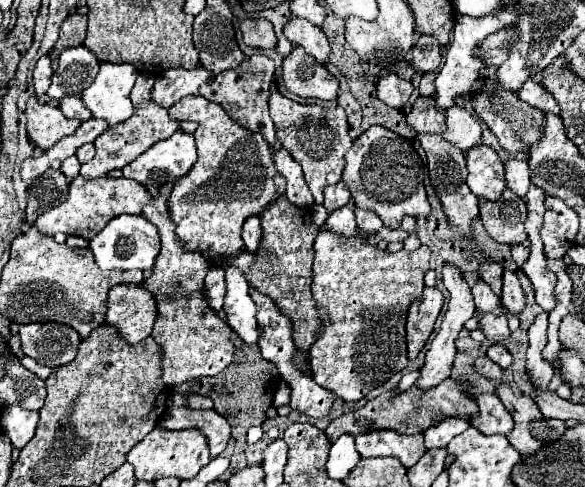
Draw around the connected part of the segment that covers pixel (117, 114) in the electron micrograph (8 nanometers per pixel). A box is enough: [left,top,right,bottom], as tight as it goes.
[83,62,137,126]

